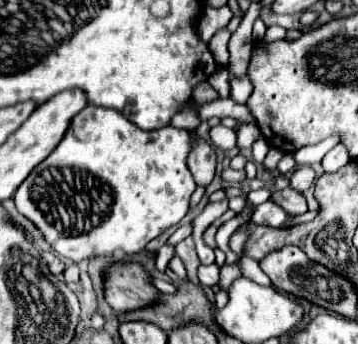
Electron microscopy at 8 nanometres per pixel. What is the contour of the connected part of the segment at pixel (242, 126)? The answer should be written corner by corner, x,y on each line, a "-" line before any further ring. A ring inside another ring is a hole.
222,118
221,124
229,128
236,128
236,146
240,150
252,148
252,144
262,138
262,132
258,130
258,126
254,122
246,124
246,122
238,122
234,118

